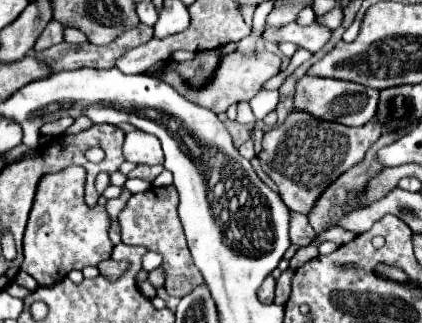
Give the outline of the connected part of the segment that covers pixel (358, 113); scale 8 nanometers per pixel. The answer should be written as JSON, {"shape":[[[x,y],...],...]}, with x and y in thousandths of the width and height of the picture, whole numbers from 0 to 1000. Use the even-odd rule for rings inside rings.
{"shape":[[[718,235],[704,254],[704,285],[699,285],[699,341],[723,341],[746,365],[803,378],[818,390],[860,390],[874,372],[884,372],[893,316],[898,316],[898,279],[889,272],[846,254],[813,254],[756,235]]]}

